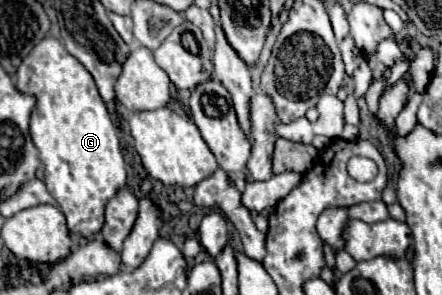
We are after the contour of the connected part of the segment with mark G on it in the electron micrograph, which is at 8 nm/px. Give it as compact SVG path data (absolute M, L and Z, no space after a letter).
M44 38L22 60L16 88L36 98L30 136L44 164L44 184L68 220L68 230L86 240L104 226L104 208L128 184L124 154L104 100L90 72L56 38Z

